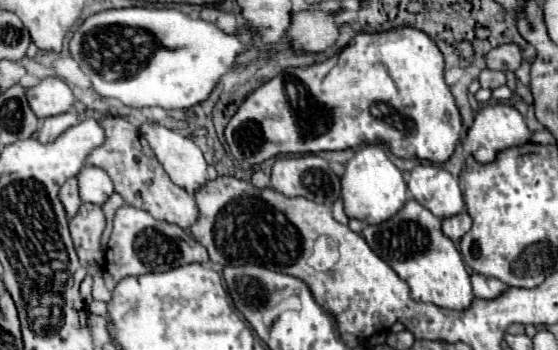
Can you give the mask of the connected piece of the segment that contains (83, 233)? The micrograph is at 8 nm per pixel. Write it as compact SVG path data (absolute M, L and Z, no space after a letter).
M82 204L80 212L70 220L70 234L76 254L84 266L102 264L104 252L100 246L102 232L106 228L106 216L100 206Z

